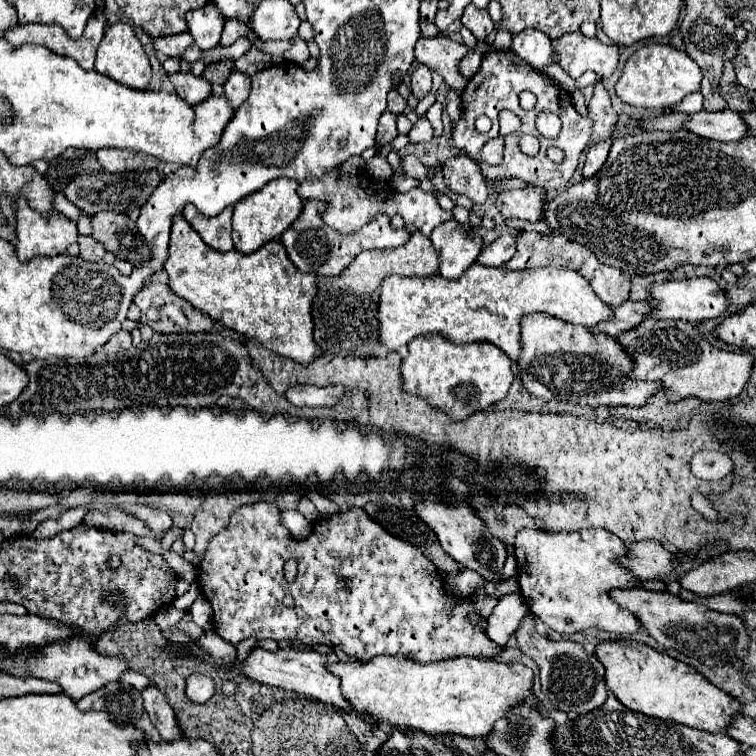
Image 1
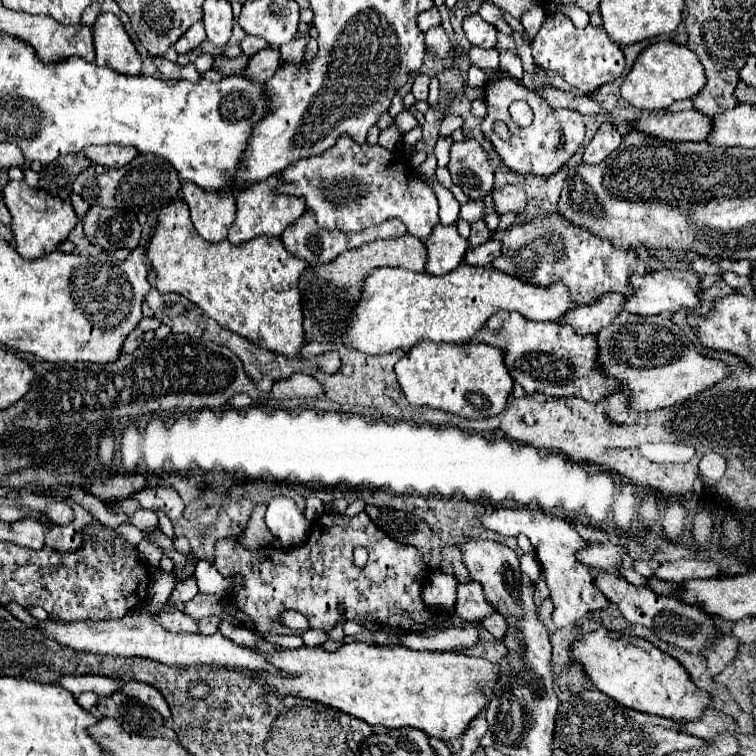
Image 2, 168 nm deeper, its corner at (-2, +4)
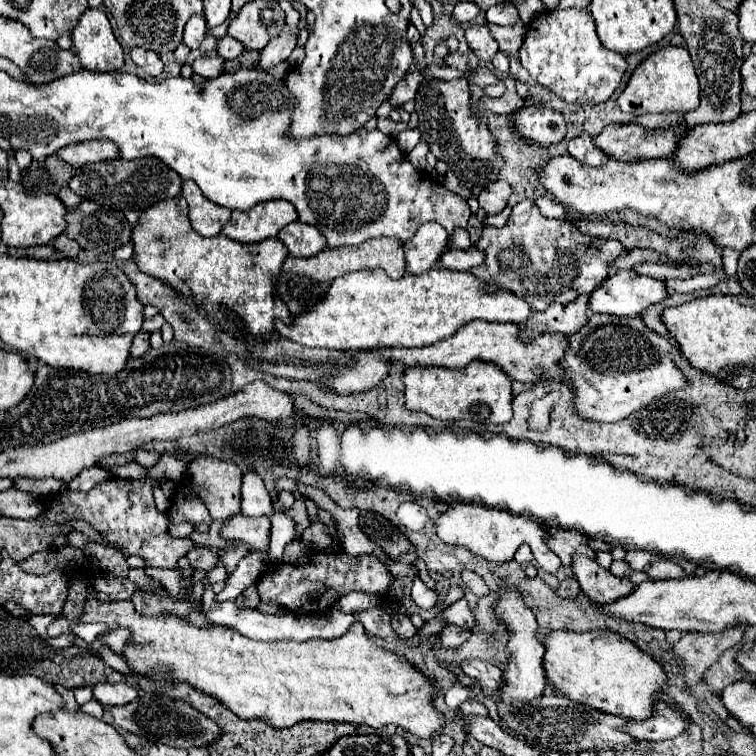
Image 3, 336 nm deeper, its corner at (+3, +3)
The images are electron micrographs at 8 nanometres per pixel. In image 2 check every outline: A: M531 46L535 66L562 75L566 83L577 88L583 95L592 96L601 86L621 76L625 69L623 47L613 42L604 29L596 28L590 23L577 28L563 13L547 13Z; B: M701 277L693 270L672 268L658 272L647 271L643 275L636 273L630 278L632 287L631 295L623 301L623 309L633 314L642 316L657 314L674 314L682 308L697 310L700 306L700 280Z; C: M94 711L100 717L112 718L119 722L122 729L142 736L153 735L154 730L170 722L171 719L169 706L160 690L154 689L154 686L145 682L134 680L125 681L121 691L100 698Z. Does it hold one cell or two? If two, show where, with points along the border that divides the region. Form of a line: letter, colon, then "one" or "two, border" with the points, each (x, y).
A: one
B: one
C: two, border (120, 691), (135, 697), (155, 709), (166, 722)

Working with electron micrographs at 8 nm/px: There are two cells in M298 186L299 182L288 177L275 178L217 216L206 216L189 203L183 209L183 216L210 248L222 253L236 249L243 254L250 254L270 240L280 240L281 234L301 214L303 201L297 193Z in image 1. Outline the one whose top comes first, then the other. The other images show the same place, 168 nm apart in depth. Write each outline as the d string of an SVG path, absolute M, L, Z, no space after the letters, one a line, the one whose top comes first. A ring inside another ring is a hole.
M288 177L275 178L236 203L233 207L231 232L234 249L250 254L270 240L280 240L281 234L292 225L303 209L303 201L297 193L298 186L299 182Z
M187 203L183 216L190 226L198 232L206 245L218 252L226 253L234 249L232 242L233 207L225 208L217 216L209 217L200 213L194 205Z

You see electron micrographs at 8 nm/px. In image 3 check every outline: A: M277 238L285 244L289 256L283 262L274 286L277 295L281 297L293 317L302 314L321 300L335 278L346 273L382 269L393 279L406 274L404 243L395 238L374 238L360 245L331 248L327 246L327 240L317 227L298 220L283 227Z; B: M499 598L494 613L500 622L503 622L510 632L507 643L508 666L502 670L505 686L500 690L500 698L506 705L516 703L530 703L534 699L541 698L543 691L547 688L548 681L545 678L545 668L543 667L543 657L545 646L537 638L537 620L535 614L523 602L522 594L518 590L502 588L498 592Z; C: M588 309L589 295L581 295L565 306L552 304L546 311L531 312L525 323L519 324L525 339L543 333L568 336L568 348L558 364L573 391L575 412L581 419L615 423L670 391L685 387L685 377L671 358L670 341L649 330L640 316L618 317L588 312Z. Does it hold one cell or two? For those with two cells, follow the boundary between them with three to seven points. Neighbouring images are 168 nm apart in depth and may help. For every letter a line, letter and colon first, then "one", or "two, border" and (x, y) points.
A: two, border (327, 247), (325, 246), (315, 254), (308, 256), (289, 256)
B: one
C: two, border (588, 312), (584, 324), (568, 336)

